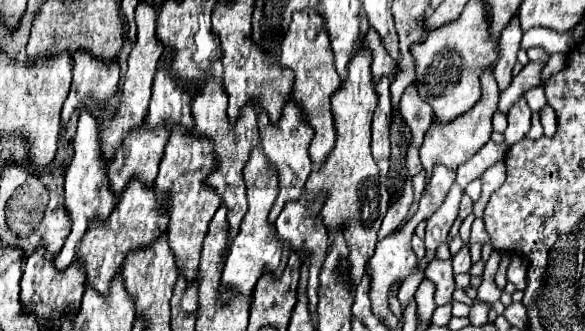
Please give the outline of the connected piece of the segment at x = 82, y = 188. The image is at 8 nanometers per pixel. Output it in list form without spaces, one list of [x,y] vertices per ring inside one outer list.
[[[81,110],[77,134],[73,138],[73,146],[75,146],[75,154],[73,154],[73,160],[71,160],[67,172],[65,172],[65,210],[71,218],[71,232],[67,236],[65,246],[61,248],[59,256],[55,258],[57,272],[67,270],[67,266],[73,262],[77,246],[79,246],[83,234],[87,232],[89,224],[93,220],[105,220],[111,214],[111,210],[115,208],[115,198],[109,192],[109,180],[105,176],[107,170],[105,170],[105,164],[101,160],[97,120],[89,110]]]

